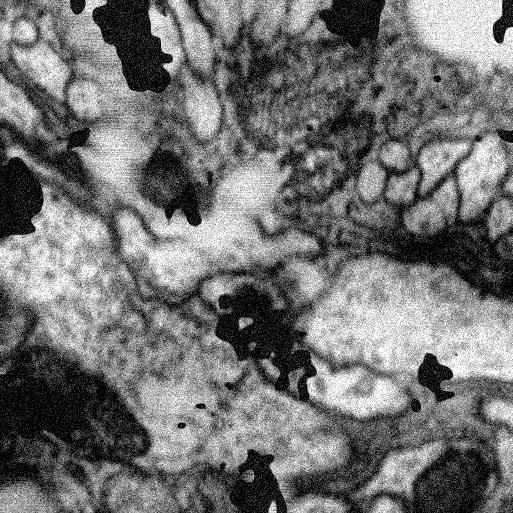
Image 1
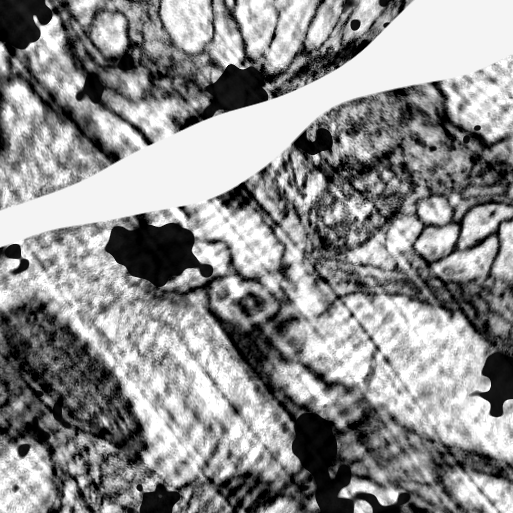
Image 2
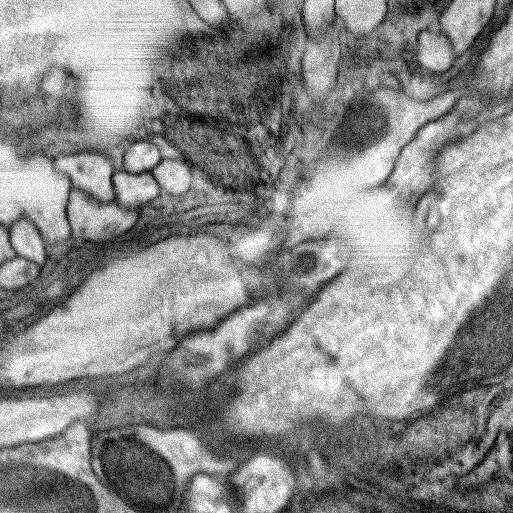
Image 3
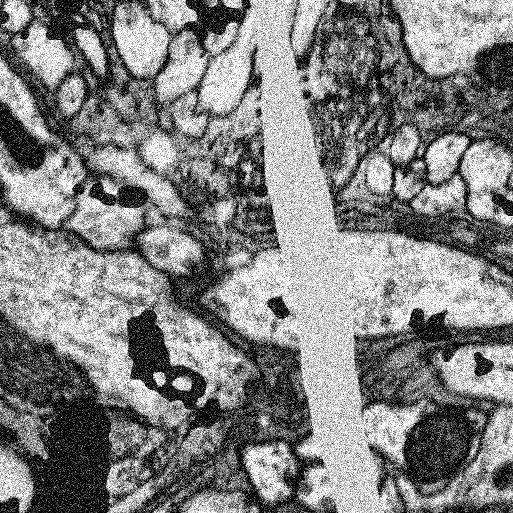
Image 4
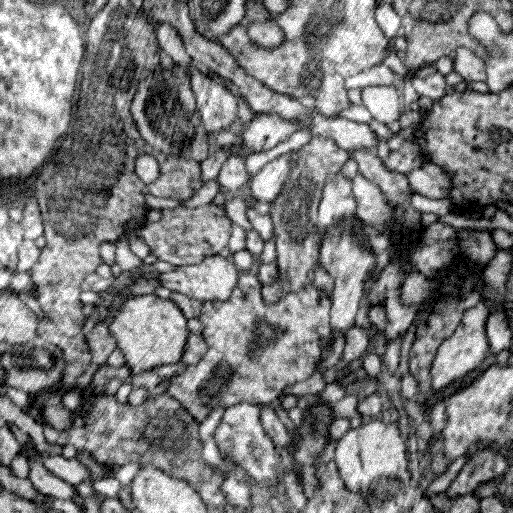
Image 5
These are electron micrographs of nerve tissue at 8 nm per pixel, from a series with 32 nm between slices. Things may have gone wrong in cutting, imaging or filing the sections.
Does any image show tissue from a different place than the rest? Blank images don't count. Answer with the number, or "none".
5

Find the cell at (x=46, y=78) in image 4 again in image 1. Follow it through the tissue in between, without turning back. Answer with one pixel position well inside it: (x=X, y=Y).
(x=39, y=64)

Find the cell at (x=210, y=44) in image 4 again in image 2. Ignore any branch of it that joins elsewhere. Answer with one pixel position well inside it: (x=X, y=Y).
(x=255, y=17)

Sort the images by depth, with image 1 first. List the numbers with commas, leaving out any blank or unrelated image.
1, 3, 2, 4

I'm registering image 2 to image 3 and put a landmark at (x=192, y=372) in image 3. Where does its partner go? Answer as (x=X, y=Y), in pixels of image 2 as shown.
(x=346, y=422)

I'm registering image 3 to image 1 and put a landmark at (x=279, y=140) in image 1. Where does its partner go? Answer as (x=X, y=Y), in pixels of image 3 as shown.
(x=256, y=117)

